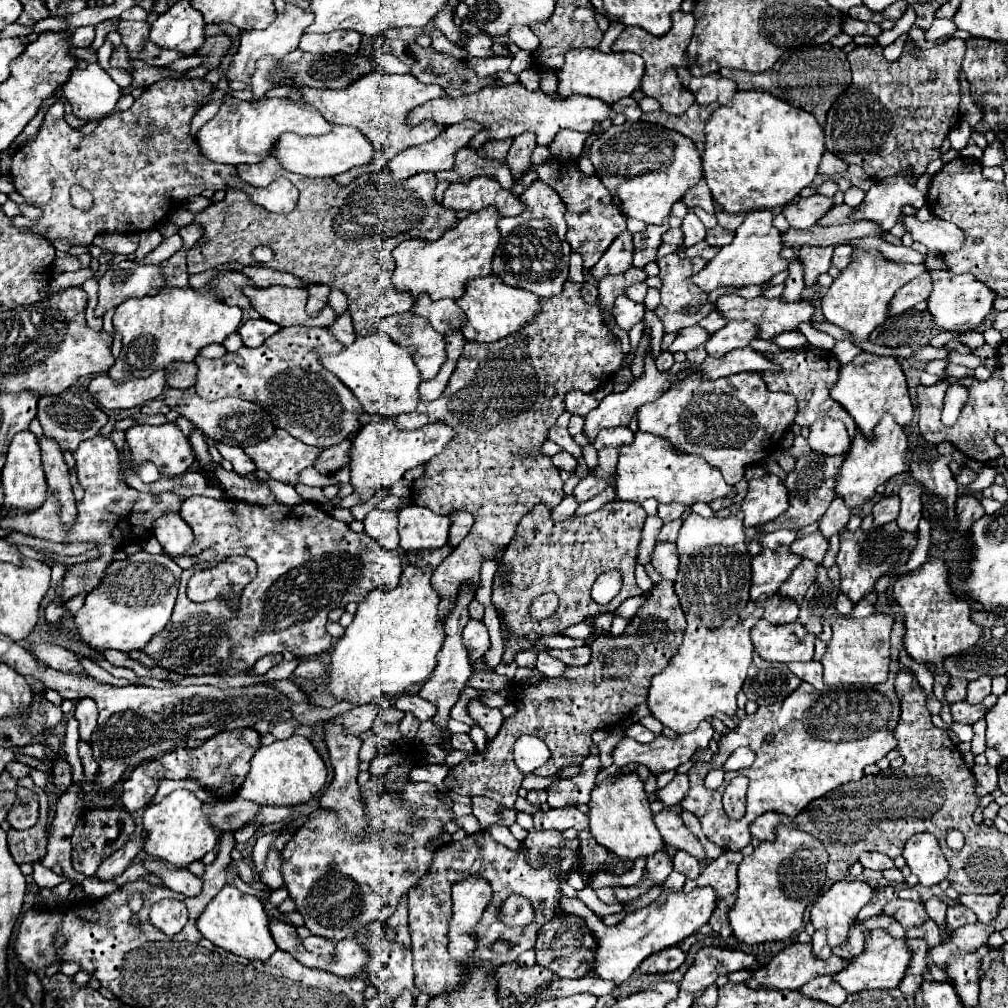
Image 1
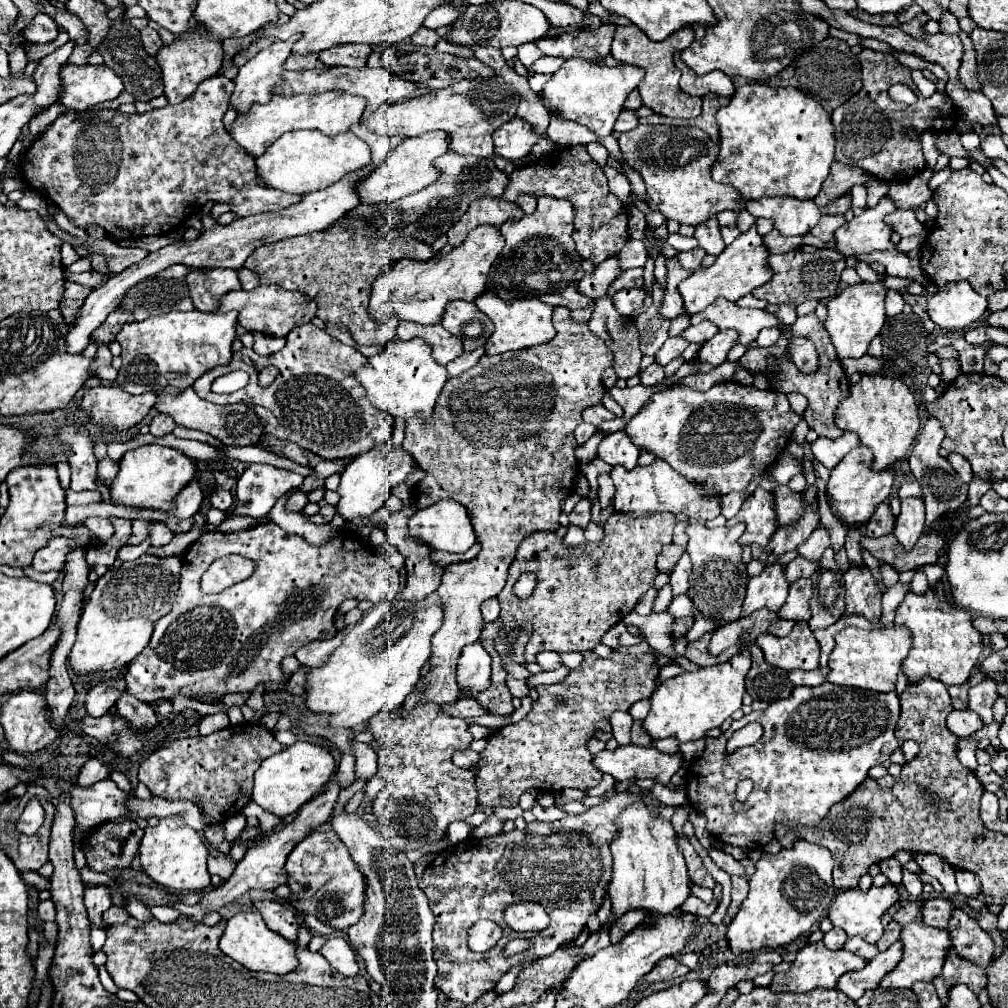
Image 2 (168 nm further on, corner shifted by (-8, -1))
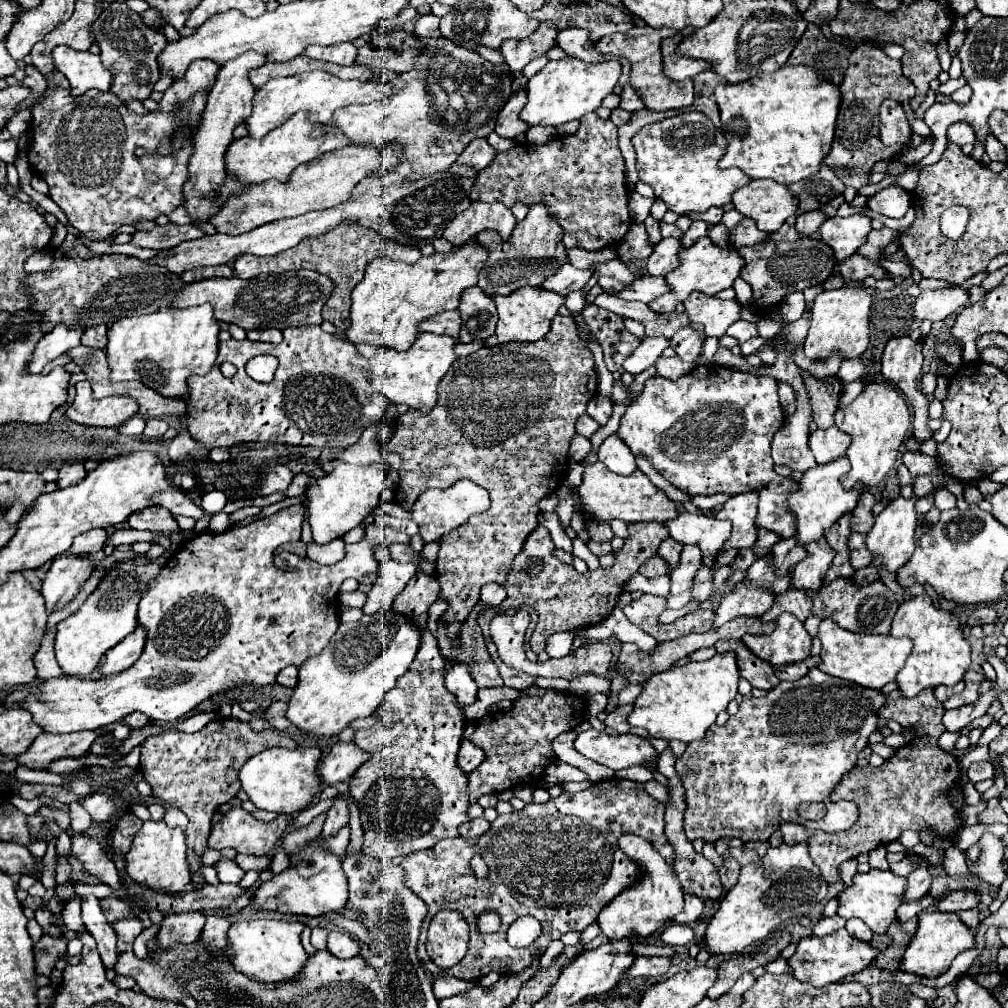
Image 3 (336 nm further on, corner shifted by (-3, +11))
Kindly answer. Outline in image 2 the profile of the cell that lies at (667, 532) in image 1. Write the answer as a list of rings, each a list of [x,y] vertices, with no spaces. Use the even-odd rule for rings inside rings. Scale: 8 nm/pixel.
[[[671,542],[671,544],[667,544],[663,550],[661,550],[661,554],[657,556],[657,570],[661,570],[661,572],[671,572],[671,568],[677,564],[677,560],[681,558],[681,554],[683,554],[683,546],[679,546],[679,544],[675,544],[675,542]]]

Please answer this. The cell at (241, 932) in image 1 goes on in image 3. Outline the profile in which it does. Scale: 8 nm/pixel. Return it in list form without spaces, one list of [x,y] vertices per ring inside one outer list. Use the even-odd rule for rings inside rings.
[[[250,920],[234,924],[228,932],[230,952],[234,954],[232,958],[234,968],[256,982],[274,986],[298,980],[300,972],[304,970],[304,964],[308,962],[308,954],[300,942],[302,930],[304,924],[286,920]]]

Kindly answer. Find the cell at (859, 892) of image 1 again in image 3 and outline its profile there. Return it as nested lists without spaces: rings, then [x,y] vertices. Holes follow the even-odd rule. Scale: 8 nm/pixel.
[[[870,870],[866,874],[854,876],[854,888],[844,890],[838,896],[838,916],[842,918],[860,918],[872,932],[884,934],[890,924],[898,922],[896,910],[902,904],[902,894],[906,890],[906,878],[894,876],[890,870]]]

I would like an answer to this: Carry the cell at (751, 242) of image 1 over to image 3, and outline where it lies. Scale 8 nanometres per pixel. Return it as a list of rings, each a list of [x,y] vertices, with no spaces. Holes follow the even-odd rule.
[[[704,236],[704,238],[696,240],[696,244],[692,244],[684,252],[680,252],[680,268],[672,270],[672,272],[668,272],[668,276],[664,276],[666,284],[670,286],[670,292],[652,300],[648,304],[648,308],[652,308],[652,312],[656,312],[656,314],[674,312],[676,302],[684,302],[688,298],[688,294],[694,290],[714,296],[716,292],[726,290],[734,284],[742,266],[744,266],[744,258],[736,252],[736,248],[726,248],[726,250],[718,248],[716,244],[712,244],[712,240],[708,236]]]

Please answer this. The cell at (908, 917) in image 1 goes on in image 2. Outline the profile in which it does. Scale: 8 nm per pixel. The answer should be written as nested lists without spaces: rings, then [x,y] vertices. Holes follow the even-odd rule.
[[[927,898],[925,908],[921,908],[921,920],[933,928],[947,928],[947,920],[951,916],[953,904],[947,898]]]

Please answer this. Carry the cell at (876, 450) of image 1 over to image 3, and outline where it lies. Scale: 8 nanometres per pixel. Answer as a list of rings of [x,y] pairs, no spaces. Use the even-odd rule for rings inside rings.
[[[842,456],[830,464],[820,464],[806,470],[804,476],[798,480],[796,490],[788,496],[788,510],[796,516],[796,546],[820,540],[820,536],[824,536],[824,530],[830,528],[844,512],[852,512],[862,490],[854,488],[846,492],[842,488],[840,476],[846,472],[848,472],[848,458]]]

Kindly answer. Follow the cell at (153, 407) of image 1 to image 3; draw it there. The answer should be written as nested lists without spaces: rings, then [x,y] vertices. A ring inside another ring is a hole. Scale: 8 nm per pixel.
[[[148,418],[146,428],[144,428],[144,436],[146,438],[160,438],[166,430],[168,430],[168,422],[164,418]]]

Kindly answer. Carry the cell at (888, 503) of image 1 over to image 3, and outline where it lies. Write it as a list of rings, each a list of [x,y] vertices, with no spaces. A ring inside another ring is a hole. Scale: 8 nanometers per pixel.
[[[864,490],[858,498],[856,508],[852,510],[852,518],[850,518],[850,528],[852,532],[860,532],[866,534],[872,524],[874,524],[874,516],[872,516],[872,506],[874,506],[876,498],[872,494],[872,490]]]

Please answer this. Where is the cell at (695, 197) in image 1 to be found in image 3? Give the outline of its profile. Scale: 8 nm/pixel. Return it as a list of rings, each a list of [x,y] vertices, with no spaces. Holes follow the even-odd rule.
[[[696,220],[696,222],[692,222],[692,226],[690,226],[690,230],[680,238],[680,242],[684,244],[684,248],[688,248],[690,244],[694,244],[698,238],[702,238],[702,236],[706,236],[708,234],[708,230],[710,230],[710,226],[706,224],[706,222],[702,222],[702,220]]]

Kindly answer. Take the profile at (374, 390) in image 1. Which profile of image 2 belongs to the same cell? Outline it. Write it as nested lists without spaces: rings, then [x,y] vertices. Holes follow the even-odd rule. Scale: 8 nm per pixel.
[[[391,340],[381,354],[369,358],[363,368],[357,368],[353,374],[359,384],[367,390],[367,400],[379,408],[389,412],[393,418],[431,418],[433,406],[441,388],[447,382],[445,366],[437,364],[431,356],[431,348],[425,340]]]

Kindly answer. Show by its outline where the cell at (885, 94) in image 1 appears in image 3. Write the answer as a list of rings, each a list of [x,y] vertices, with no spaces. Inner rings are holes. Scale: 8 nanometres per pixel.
[[[868,44],[854,48],[854,52],[850,54],[850,66],[840,84],[844,102],[842,102],[838,122],[836,122],[836,136],[834,136],[830,154],[824,158],[824,164],[836,168],[836,176],[840,176],[840,180],[844,180],[846,186],[852,186],[856,190],[866,186],[872,166],[878,160],[892,160],[900,152],[900,148],[882,146],[878,138],[880,104],[886,98],[904,102],[904,100],[910,100],[916,92],[914,84],[902,76],[900,66],[902,66],[900,60],[892,60],[880,48],[868,46]],[[844,168],[852,168],[852,174],[844,172]]]

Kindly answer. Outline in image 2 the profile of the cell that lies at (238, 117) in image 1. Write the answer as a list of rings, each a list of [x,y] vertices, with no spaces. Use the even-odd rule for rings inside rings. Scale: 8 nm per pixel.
[[[323,92],[315,96],[283,96],[275,94],[269,104],[253,104],[247,112],[239,114],[235,122],[231,124],[231,138],[245,150],[249,156],[257,158],[261,156],[281,134],[291,130],[303,130],[303,128],[315,128],[323,134],[335,136],[339,132],[349,130],[351,124],[359,122],[361,114],[365,110],[365,100],[361,96],[351,96],[345,92]]]

